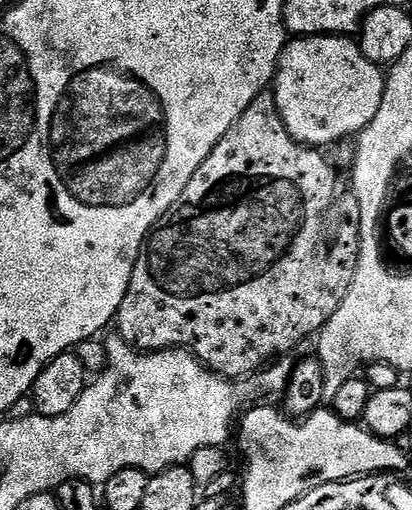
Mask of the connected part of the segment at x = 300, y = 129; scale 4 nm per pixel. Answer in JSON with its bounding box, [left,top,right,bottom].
[273,35,384,149]

